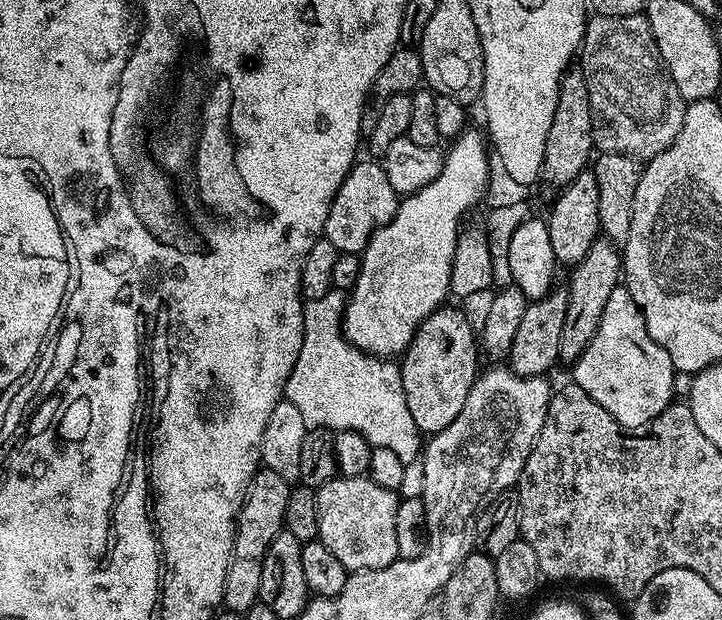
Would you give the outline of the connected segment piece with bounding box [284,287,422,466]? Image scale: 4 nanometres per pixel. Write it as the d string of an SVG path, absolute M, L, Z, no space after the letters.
M334 287L322 294L322 298L304 300L302 350L284 387L285 397L298 406L309 429L331 428L335 433L354 430L366 437L373 448L389 448L393 454L398 454L398 458L402 458L405 466L412 466L422 456L422 433L418 426L414 426L414 417L406 406L406 390L402 390L400 365L388 358L369 356L344 337L342 325L345 303L345 293Z

